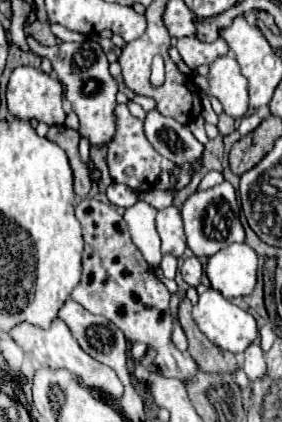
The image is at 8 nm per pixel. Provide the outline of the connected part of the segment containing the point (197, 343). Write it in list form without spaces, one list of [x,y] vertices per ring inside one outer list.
[[[182,299],[178,307],[180,325],[188,337],[188,353],[198,363],[198,367],[206,373],[234,373],[238,367],[238,361],[232,353],[222,351],[218,345],[214,345],[194,323],[192,319],[192,303],[188,299]]]

